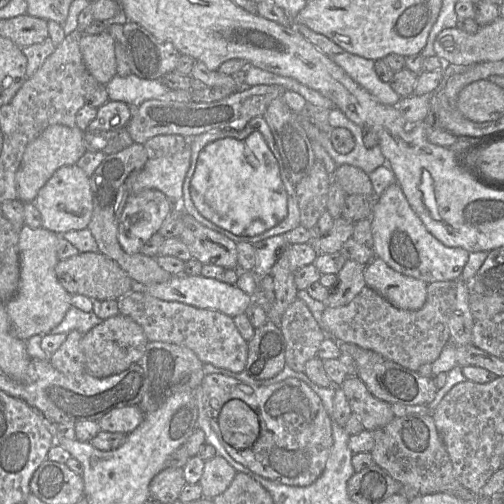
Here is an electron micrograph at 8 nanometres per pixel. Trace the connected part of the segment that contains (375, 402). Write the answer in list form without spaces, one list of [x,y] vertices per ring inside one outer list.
[[[347,377],[340,386],[364,430],[374,431],[395,418],[391,404],[374,397],[359,377]]]

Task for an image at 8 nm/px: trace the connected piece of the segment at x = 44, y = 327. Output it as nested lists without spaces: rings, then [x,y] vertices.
[[[23,225],[19,233],[20,280],[16,294],[5,303],[13,334],[22,340],[34,335],[50,334],[72,306],[71,294],[59,282],[55,267],[59,262],[59,234],[43,227]]]

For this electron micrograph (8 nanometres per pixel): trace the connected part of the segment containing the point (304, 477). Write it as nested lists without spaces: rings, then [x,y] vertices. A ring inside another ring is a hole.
[[[212,373],[204,376],[201,385],[209,424],[233,460],[266,479],[290,486],[308,486],[322,474],[333,445],[332,418],[320,397],[305,382],[291,377],[266,386],[258,383],[247,385],[236,378]],[[231,399],[245,402],[259,420],[258,437],[244,450],[226,443],[220,431],[219,413]]]

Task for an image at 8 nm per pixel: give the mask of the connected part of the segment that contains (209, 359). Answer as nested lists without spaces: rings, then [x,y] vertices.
[[[131,291],[118,299],[119,312],[138,323],[149,342],[161,341],[192,350],[202,363],[209,363],[238,373],[245,370],[248,343],[235,326],[233,317],[220,311],[200,309],[177,302],[165,301],[140,291]]]

